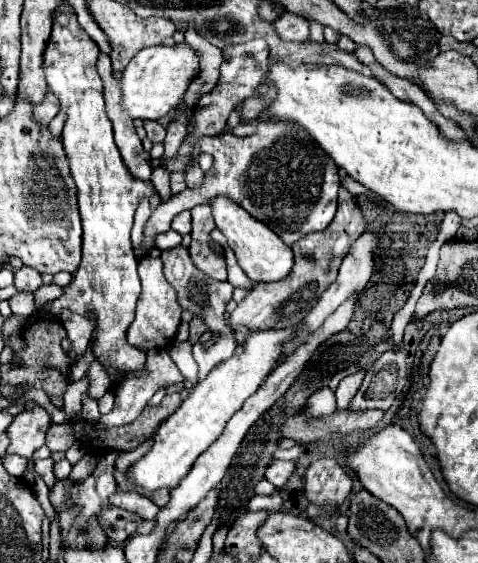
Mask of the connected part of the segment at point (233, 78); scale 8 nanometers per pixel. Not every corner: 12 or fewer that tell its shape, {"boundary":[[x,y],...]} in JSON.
{"boundary":[[266,40],[226,46],[220,80],[198,100],[192,136],[164,162],[184,172],[202,136],[218,136],[268,72]]}

